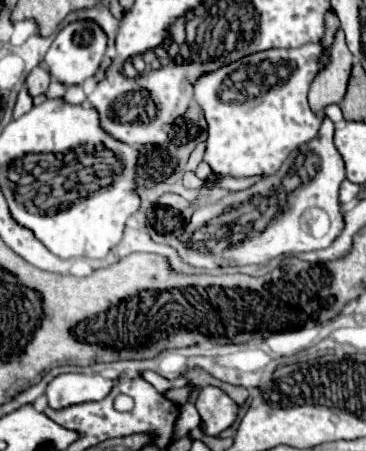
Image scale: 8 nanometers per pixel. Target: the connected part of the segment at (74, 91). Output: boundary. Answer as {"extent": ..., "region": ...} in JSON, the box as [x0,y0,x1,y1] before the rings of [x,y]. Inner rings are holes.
{"extent":[64,86,86,104],"region":[[[70,86],[66,96],[64,96],[64,100],[70,102],[70,104],[82,104],[86,100],[86,94],[84,94],[82,86]]]}

